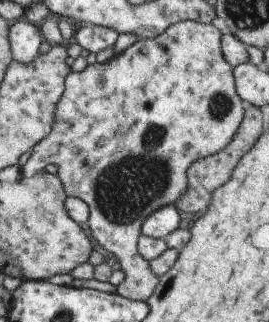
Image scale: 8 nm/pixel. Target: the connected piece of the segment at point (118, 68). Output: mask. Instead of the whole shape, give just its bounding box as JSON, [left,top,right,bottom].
[21,20,244,302]

